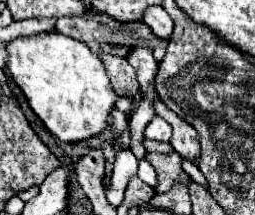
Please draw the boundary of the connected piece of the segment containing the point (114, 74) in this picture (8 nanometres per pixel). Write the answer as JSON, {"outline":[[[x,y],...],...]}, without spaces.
{"outline":[[[101,56],[101,60],[113,82],[113,90],[117,90],[119,96],[133,98],[133,94],[139,90],[139,82],[137,82],[135,70],[129,66],[129,62],[125,62],[125,58],[117,58],[117,56]]]}

